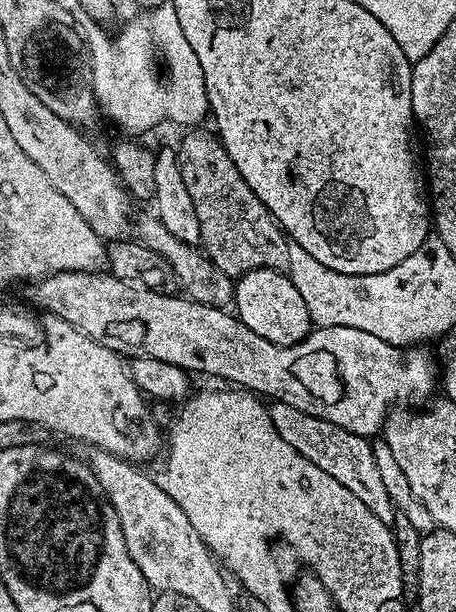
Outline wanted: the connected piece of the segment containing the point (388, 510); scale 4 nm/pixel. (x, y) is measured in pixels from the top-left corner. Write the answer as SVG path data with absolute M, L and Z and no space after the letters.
M280 400L274 401L268 407L267 413L281 438L301 454L301 458L309 458L317 470L325 470L329 478L337 478L345 490L361 498L381 522L391 526L394 522L396 512L395 505L389 498L389 493L385 490L385 485L381 478L381 469L377 467L377 458L373 458L371 440L366 436L358 436L333 422L325 422L325 418L317 418L313 414L305 414L305 410L297 410L297 406L289 406Z

